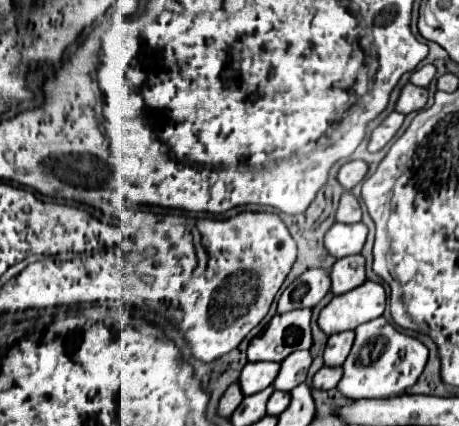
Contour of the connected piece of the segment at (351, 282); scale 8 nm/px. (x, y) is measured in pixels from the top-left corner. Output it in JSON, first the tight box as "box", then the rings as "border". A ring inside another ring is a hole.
{"box":[331,254,365,296],"border":[[[361,254],[339,258],[331,268],[331,290],[337,296],[361,286],[365,280],[365,258]]]}

